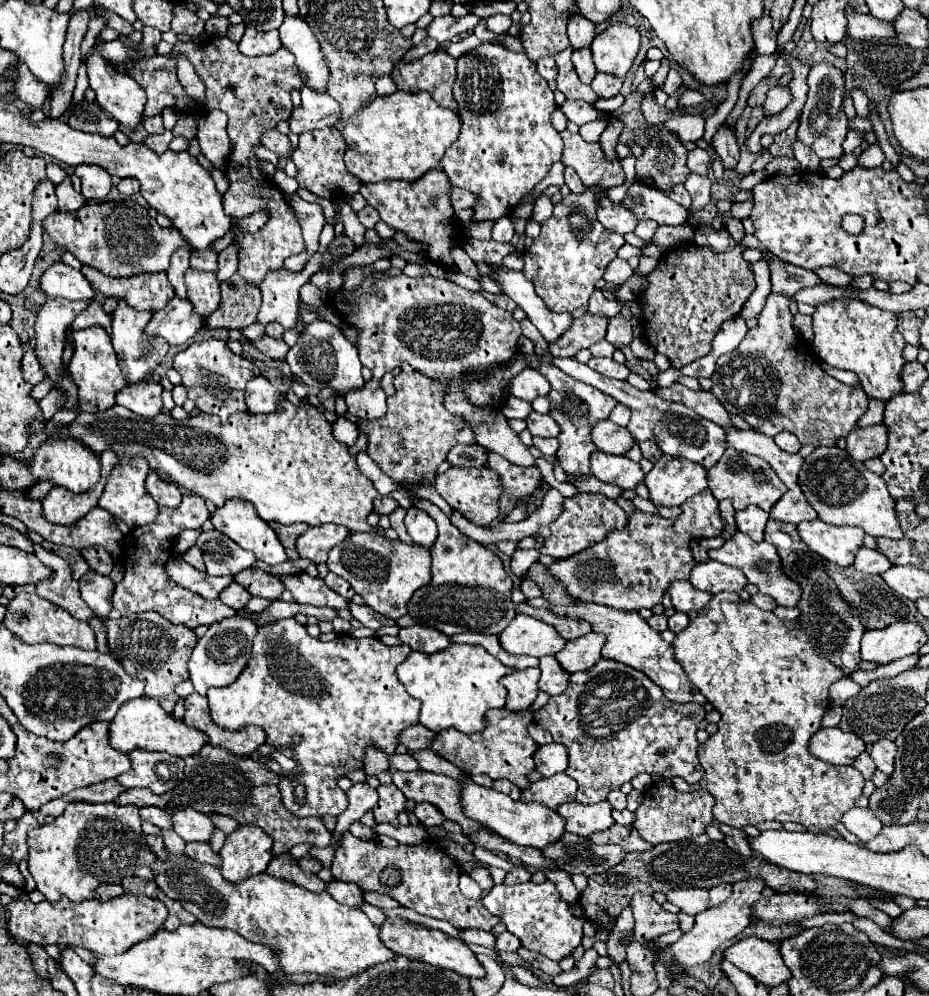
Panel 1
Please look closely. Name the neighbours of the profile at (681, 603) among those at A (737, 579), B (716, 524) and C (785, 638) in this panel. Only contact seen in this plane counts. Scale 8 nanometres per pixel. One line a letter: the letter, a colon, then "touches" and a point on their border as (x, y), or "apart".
A: touches (698, 588)
B: touches (674, 581)
C: touches (706, 603)

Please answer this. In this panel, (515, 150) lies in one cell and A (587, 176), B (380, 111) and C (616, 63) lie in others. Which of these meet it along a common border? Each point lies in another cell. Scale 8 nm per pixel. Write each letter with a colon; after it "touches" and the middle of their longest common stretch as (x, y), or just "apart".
A: touches (563, 145)
B: touches (454, 141)
C: apart

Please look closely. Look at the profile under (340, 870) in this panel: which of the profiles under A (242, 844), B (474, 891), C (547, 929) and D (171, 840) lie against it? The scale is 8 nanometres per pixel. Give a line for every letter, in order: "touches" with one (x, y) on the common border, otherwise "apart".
A: apart
B: touches (462, 892)
C: touches (490, 911)
D: apart

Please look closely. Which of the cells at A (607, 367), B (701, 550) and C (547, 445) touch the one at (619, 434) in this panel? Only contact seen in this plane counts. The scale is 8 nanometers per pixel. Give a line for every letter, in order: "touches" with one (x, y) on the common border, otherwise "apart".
A: apart
B: apart
C: apart

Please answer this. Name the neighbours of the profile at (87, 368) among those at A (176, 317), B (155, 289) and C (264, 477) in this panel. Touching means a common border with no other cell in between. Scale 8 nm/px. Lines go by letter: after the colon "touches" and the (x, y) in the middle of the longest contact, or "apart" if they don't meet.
A: apart
B: apart
C: touches (98, 410)

